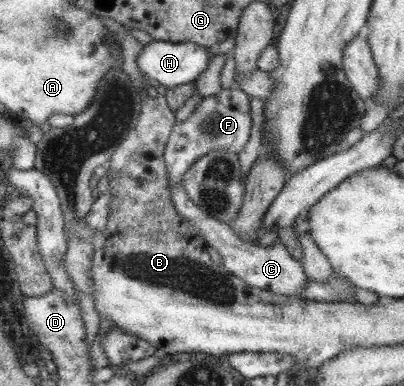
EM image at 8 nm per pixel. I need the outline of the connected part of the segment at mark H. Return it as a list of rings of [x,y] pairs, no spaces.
[[[153,40],[145,44],[139,51],[135,60],[139,75],[152,78],[160,86],[165,88],[175,87],[181,84],[193,83],[199,75],[207,68],[209,48],[192,42],[169,42]]]

